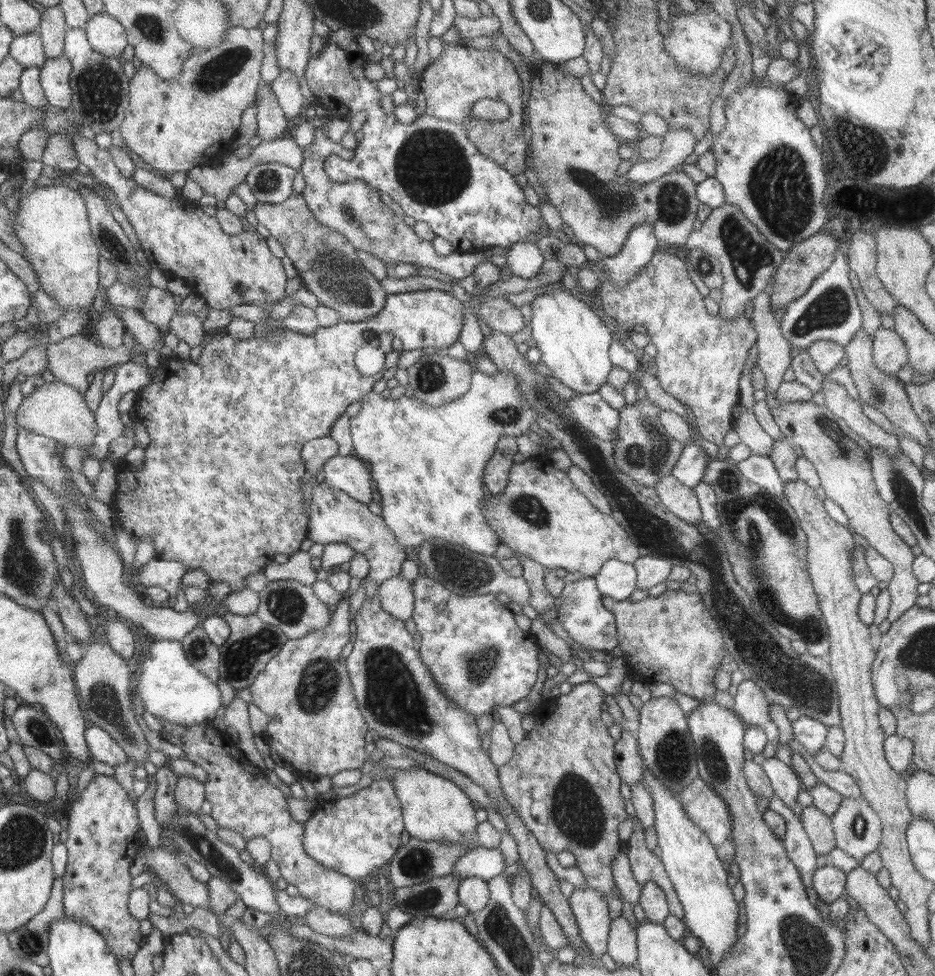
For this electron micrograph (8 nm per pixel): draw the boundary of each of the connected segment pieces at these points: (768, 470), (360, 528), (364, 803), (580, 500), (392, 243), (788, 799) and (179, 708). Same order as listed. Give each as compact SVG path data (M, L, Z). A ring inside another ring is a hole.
M752 453L747 460L735 463L735 465L744 478L760 486L767 494L780 501L786 498L784 495L786 482L778 475L769 456Z
M322 478L312 492L307 538L322 545L346 543L361 552L369 562L367 576L376 583L376 588L384 581L399 576L402 563L407 560L405 549L397 542L394 533L386 526L382 517L374 516L368 510L368 506L357 502L344 491L325 484Z
M390 779L372 781L369 787L357 793L329 800L321 798L320 804L314 809L313 815L303 822L303 847L316 862L326 868L345 874L355 881L366 878L375 868L386 864L402 844L400 835L405 830L401 804L396 796L395 786Z
M547 455L536 459L527 459L525 462L510 467L506 489L498 495L492 495L482 503L482 514L487 518L487 523L498 535L499 542L507 544L514 554L520 553L530 560L538 562L546 570L562 568L568 573L580 573L584 577L593 578L598 575L600 567L612 558L634 565L640 557L640 551L631 536L623 526L612 516L602 514L588 502L567 476L567 472L556 470Z
M326 125L316 127L314 142L302 148L303 163L300 172L304 175L306 186L301 195L306 201L313 217L324 226L332 228L336 233L342 234L357 250L363 250L377 256L388 264L415 264L422 268L434 268L446 276L460 280L473 273L479 262L488 260L482 250L470 253L456 251L446 256L440 256L431 241L420 240L414 230L404 223L401 216L396 215L388 205L380 199L380 192L372 188L365 180L352 179L343 183L334 182L324 170L324 161L331 154L340 158L352 160L354 148L347 148L340 143L333 142L326 135Z
M775 756L766 759L761 765L770 779L775 795L800 817L803 809L797 804L797 796L803 784L798 775Z
M151 639L147 649L138 659L138 662L144 661L140 681L133 682L133 685L138 684L138 694L142 699L144 712L154 715L158 720L167 720L184 727L211 723L222 705L218 685L188 662L181 641Z

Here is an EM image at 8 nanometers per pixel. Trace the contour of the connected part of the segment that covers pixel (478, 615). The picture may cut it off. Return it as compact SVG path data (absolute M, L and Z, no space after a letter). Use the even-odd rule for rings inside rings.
M418 576L413 581L414 612L411 619L415 622L418 634L422 637L418 645L420 660L426 665L437 685L449 700L474 718L494 712L500 706L512 707L515 702L524 700L537 679L538 649L534 636L516 623L514 613L496 600L496 594L458 596L436 580Z

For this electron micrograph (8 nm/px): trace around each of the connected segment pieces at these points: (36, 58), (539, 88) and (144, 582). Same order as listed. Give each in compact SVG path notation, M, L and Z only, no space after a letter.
M24 33L15 36L9 48L9 55L24 69L30 67L40 69L47 59L42 39L38 33Z
M544 58L534 61L530 69L532 82L526 118L532 135L528 140L528 168L538 177L542 191L548 196L547 200L560 212L564 227L573 240L580 245L594 246L598 252L613 257L620 252L634 226L648 223L653 226L660 247L683 253L689 235L693 232L696 210L700 204L696 198L698 183L677 170L647 184L633 184L627 176L618 176L616 171L621 162L618 155L621 140L607 127L599 104L586 94L578 77L564 70L560 64Z
M152 558L142 566L142 573L136 576L135 586L139 590L149 586L160 586L170 594L169 606L173 607L180 594L180 583L186 568L176 560Z

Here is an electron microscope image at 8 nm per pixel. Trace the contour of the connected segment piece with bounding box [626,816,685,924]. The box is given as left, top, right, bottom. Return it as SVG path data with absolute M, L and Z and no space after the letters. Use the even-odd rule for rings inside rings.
M636 816L633 818L633 832L626 843L628 846L626 855L637 883L642 887L649 880L655 882L665 892L670 914L674 914L684 924L685 912L677 892L664 868L661 858L657 857L646 846L645 828Z

